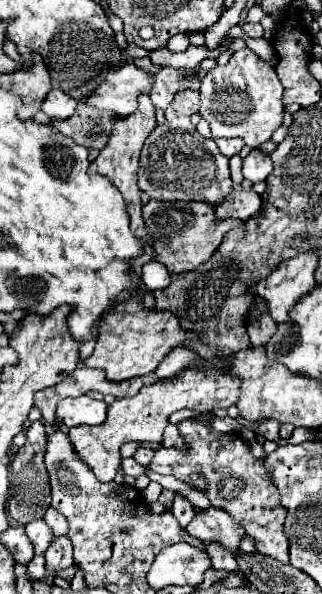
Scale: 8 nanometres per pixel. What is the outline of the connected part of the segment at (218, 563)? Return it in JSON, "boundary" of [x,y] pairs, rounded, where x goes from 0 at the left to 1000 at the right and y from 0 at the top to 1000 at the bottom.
{"boundary":[[[652,912],[652,919],[640,923],[640,929],[652,933],[658,956],[671,956],[671,960],[708,960],[708,963],[727,963],[727,960],[739,960],[739,953],[733,953],[733,943],[720,939],[720,933],[708,933],[708,926],[689,926],[689,923],[677,923],[665,912]]]}

